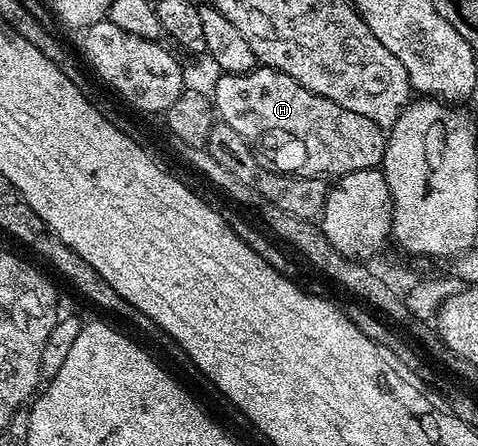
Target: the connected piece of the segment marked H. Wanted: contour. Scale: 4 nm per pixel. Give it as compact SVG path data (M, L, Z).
M257 67L248 73L223 74L212 88L210 97L215 112L216 109L220 112L219 120L234 127L234 131L238 131L238 135L242 135L242 139L246 139L277 173L290 173L294 177L324 177L328 173L343 175L375 169L383 162L386 133L378 123L374 123L374 119L366 119L366 115L358 115L358 111L346 111L346 107L322 95L314 95L314 91L302 87L290 79L290 75L277 69Z

